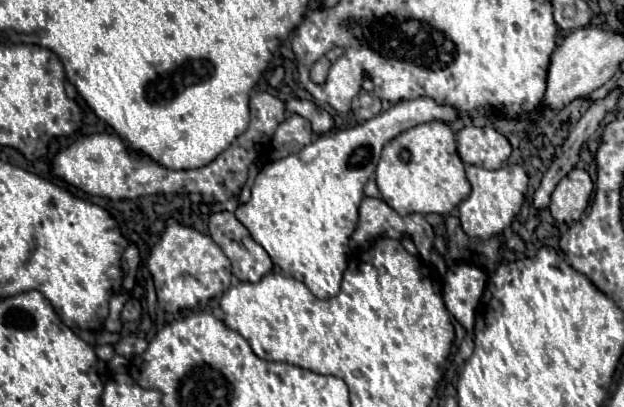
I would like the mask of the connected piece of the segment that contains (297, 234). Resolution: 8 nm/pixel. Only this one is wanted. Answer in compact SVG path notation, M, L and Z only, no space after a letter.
M415 98L415 100L399 102L391 106L387 112L381 112L362 124L323 134L300 152L265 166L253 182L251 200L239 206L235 210L235 216L239 222L247 226L255 242L259 242L265 248L273 264L279 266L283 274L303 282L317 298L333 298L341 292L341 278L347 268L347 244L349 244L349 236L357 228L359 204L363 200L363 186L375 174L383 144L387 144L403 130L409 130L417 124L431 120L441 120L451 124L457 116L459 112L451 106L441 106L431 98Z

